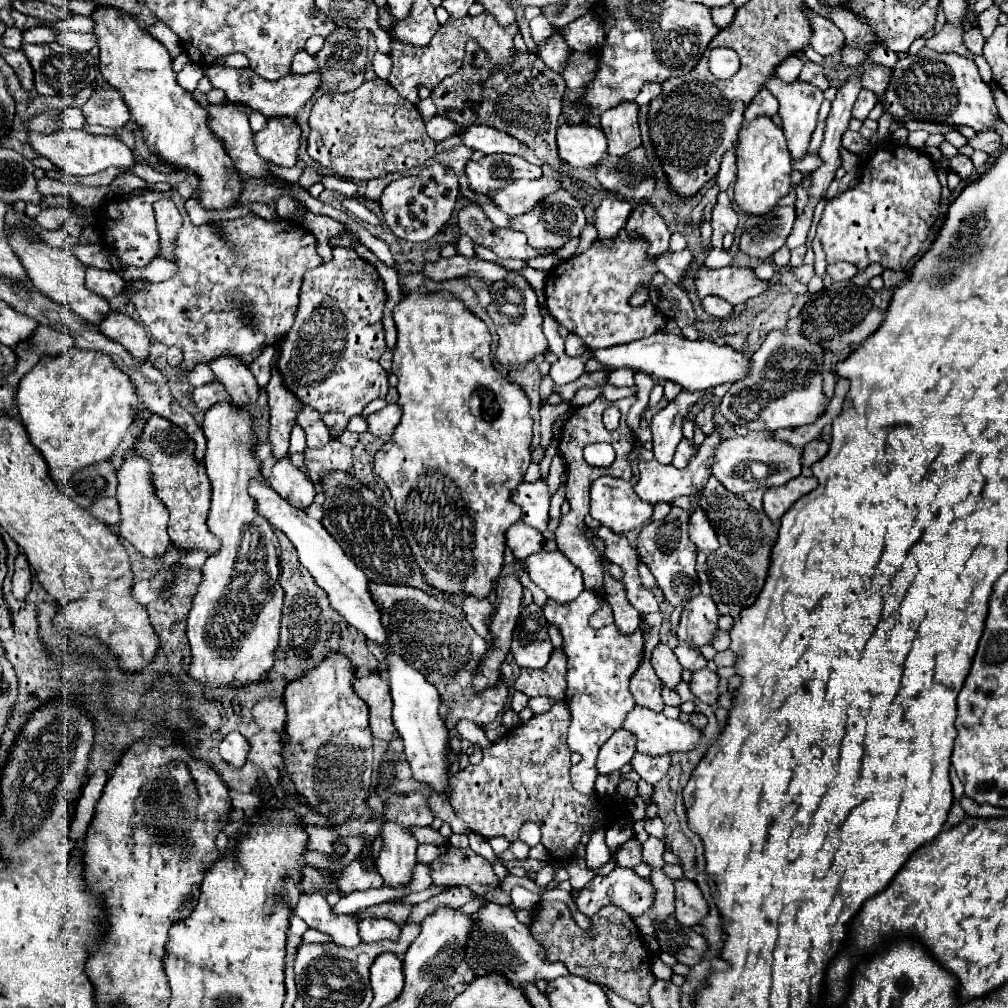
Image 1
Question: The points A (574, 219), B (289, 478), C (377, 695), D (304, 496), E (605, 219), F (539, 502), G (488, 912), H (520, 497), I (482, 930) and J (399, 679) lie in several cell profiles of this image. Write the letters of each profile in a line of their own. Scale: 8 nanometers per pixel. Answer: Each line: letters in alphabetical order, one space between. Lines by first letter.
A
B D
C
E
F H
G I
J

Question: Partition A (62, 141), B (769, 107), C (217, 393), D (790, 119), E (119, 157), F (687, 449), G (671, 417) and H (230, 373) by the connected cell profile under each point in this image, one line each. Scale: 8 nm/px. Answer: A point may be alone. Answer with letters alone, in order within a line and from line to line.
A E
B
C
D
F
G
H

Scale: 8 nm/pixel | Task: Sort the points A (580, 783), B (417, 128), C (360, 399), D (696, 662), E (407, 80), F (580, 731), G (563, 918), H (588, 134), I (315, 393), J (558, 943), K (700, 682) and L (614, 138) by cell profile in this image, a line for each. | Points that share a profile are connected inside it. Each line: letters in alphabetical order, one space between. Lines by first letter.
A F
B
C I
D
E
G J
H
K
L

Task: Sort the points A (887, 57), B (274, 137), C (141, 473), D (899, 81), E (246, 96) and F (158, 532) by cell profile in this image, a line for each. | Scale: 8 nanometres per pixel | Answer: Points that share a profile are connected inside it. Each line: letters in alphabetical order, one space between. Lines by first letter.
A
B
C F
D
E

